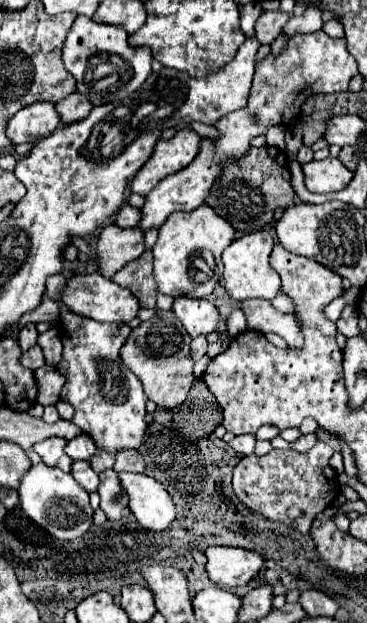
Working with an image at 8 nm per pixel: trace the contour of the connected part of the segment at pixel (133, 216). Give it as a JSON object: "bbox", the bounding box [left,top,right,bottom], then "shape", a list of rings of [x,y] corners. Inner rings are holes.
{"bbox":[114,205,140,229],"shape":[[[124,205],[124,207],[120,207],[120,211],[116,213],[116,221],[114,221],[114,223],[116,223],[118,227],[128,229],[128,227],[136,227],[138,221],[140,221],[140,211],[134,209],[134,207],[130,207],[130,205]]]}

